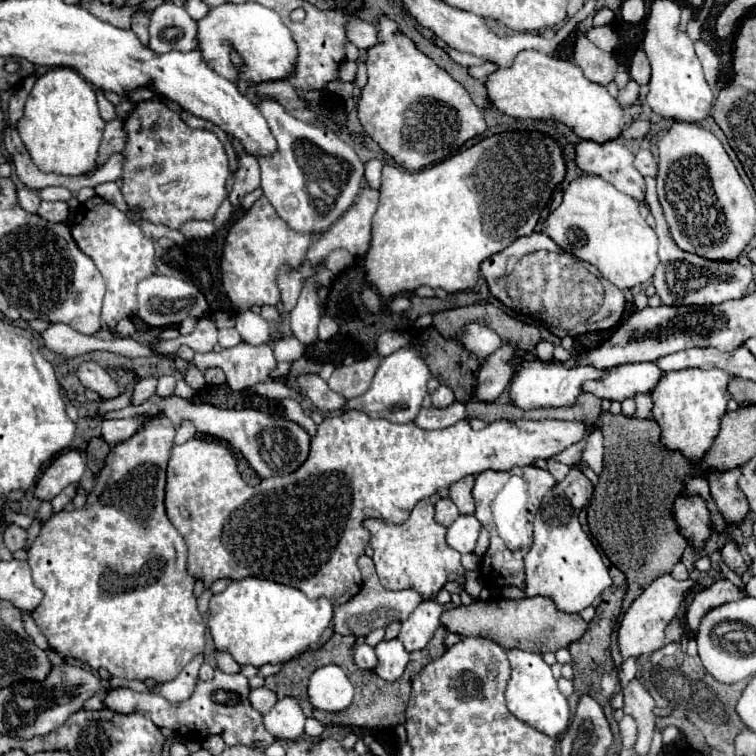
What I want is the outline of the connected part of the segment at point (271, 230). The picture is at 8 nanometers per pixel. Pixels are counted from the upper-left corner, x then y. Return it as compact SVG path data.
M261 196L249 208L249 212L229 228L229 234L225 238L219 268L223 278L223 290L227 292L233 306L237 306L239 310L247 310L255 304L275 306L279 302L279 288L275 284L279 266L297 266L303 260L311 240L313 234L301 234L293 228L287 228L287 222L275 212L271 202L265 196Z

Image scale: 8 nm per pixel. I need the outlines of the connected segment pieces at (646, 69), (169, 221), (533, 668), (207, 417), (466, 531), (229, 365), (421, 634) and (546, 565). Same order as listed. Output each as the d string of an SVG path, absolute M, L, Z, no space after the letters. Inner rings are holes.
M637 50L637 52L633 54L629 72L631 72L631 78L633 78L635 82L639 82L639 84L649 84L651 66L649 66L649 60L647 60L647 56L645 56L643 50Z
M159 100L139 102L123 122L127 144L123 148L125 176L121 192L143 220L177 230L187 220L213 220L227 196L229 162L221 140L209 130L187 126L179 112ZM147 164L153 164L147 168Z
M513 648L513 650L507 650L507 656L511 662L511 678L507 682L505 700L511 714L551 738L561 736L569 724L569 704L567 704L567 698L559 692L557 680L553 678L551 668L543 662L539 654L533 654L533 652L523 652Z
M151 396L145 404L141 406L127 406L117 412L107 412L103 418L105 420L115 420L115 418L131 418L137 412L147 412L149 416L155 416L157 412L165 412L175 426L179 426L183 420L191 420L201 434L215 436L219 440L229 442L235 450L239 450L249 466L261 476L261 478L271 478L271 476L285 476L295 472L309 456L309 442L311 436L307 434L305 428L295 424L293 420L285 416L275 416L275 414L263 414L259 410L221 410L211 404L193 404L191 400L183 400L177 396L171 396L167 400L161 400L159 396Z
M459 516L447 528L447 544L461 554L469 554L475 548L479 532L481 532L481 522L475 516Z
M241 342L233 348L225 348L221 352L205 352L195 354L193 364L207 372L209 368L221 368L227 376L227 384L231 390L247 390L257 382L269 380L269 370L275 366L271 346L251 346Z
M425 600L401 624L397 638L403 642L407 652L423 650L427 646L427 642L431 640L431 636L435 634L437 626L439 626L439 616L443 614L443 610L445 610L445 606L441 606L439 602Z
M571 468L567 478L545 494L533 522L533 546L525 554L525 596L547 596L561 612L577 614L587 606L595 606L601 592L611 586L601 553L579 522L579 512L589 502L591 492L593 484L577 468Z

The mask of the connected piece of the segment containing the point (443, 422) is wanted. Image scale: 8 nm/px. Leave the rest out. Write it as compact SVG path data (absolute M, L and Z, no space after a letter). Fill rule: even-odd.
M453 402L447 408L421 408L415 424L423 430L441 430L447 426L453 426L455 422L465 418L465 406L461 402Z

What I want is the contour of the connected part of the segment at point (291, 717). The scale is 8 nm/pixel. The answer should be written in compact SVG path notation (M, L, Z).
M295 698L279 700L267 714L263 714L263 726L277 740L299 740L305 726L299 702Z

